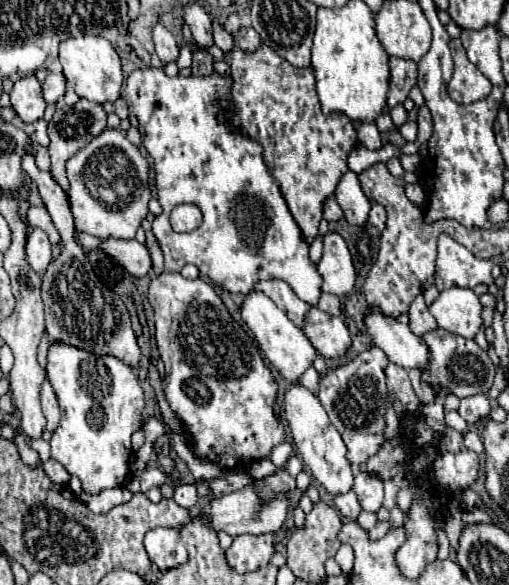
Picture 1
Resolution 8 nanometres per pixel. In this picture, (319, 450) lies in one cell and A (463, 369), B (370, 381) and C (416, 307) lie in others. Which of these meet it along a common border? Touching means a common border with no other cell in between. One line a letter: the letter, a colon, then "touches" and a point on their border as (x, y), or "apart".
A: apart
B: touches (336, 429)
C: apart

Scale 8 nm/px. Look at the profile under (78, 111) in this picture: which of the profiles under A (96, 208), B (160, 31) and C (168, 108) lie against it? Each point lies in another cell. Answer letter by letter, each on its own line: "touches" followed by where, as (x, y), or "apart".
A: touches (75, 154)
B: apart
C: apart

